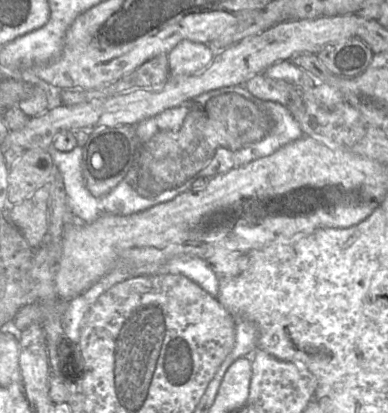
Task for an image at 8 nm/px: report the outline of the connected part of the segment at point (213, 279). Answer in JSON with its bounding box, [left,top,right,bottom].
[157,256,220,297]

